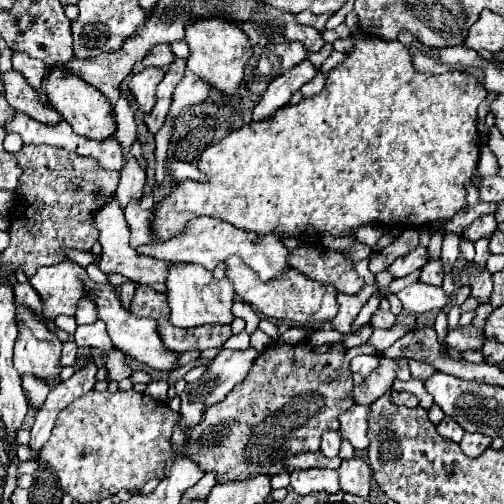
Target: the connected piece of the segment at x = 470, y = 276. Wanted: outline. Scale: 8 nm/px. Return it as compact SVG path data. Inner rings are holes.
M469 263L461 273L461 285L469 285L471 297L475 297L479 303L485 303L491 295L491 273L487 269L479 271L475 263Z

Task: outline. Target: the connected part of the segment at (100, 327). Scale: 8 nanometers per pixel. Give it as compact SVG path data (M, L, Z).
M97 320L92 324L79 325L73 337L75 337L75 343L79 347L96 347L104 350L107 354L113 349L106 325L101 320Z

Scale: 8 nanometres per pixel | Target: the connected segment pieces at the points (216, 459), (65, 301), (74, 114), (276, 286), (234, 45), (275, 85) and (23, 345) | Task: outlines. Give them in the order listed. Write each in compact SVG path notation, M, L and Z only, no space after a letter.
M311 343L269 345L263 353L259 353L243 383L235 385L221 403L207 409L207 415L203 415L203 423L199 423L195 431L191 431L191 439L187 439L187 451L191 459L195 459L205 471L215 471L217 479L221 483L227 483L227 481L251 479L251 475L263 471L267 471L269 475L281 473L283 471L281 461L287 455L319 451L321 435L325 431L337 431L339 429L337 415L353 405L351 399L353 381L351 381L349 361L345 359L345 351L347 347L343 343L333 343L325 355L317 355Z
M63 261L59 265L41 267L31 279L31 287L43 301L43 317L55 321L59 315L75 315L77 301L83 297L83 283L79 275L85 269L75 261Z
M55 67L55 71L49 71L47 83L43 83L43 91L47 91L51 105L55 107L55 111L59 111L59 115L63 115L63 119L73 127L73 131L81 137L87 139L109 139L115 135L117 125L111 117L111 103L103 97L101 91L95 91L95 87L91 87L89 83L83 83L83 79L75 79L73 75L63 75L63 69Z
M231 255L225 261L225 267L227 267L225 277L235 283L235 293L239 295L239 299L245 301L247 305L251 305L255 311L259 311L267 319L293 321L297 325L313 325L313 321L323 323L323 321L331 321L337 315L339 305L337 305L335 287L323 285L319 281L313 281L307 275L303 275L301 271L297 271L297 269L285 269L275 279L271 279L269 283L263 283L255 275L255 271L251 271L235 255Z
M201 17L195 23L189 23L185 29L185 41L189 45L189 59L187 59L187 69L191 69L193 73L197 73L203 81L207 81L211 87L215 87L221 93L237 93L239 85L243 83L243 67L247 63L247 59L251 57L251 43L247 39L247 35L229 19L223 17Z
M305 59L303 63L299 63L297 67L293 67L291 71L287 71L285 75L275 79L273 83L269 83L265 95L261 97L261 101L253 109L253 121L269 121L275 115L275 111L281 109L283 105L287 105L291 101L291 95L303 83L311 81L313 77L315 77L315 69Z
M15 303L15 317L19 327L13 357L15 369L21 375L39 375L41 379L47 379L47 383L51 383L53 377L61 371L59 357L63 343L31 309Z

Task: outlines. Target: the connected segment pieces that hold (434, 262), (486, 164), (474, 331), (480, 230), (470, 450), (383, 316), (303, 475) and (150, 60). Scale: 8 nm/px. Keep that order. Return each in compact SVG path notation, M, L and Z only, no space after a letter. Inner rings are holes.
M431 259L429 263L425 263L421 267L419 281L427 283L427 285L441 287L441 283L443 283L443 263L441 263L441 259Z
M482 145L480 149L480 159L478 164L478 170L482 177L495 176L498 174L498 161L496 157L491 153L491 150L487 145Z
M467 325L467 327L455 327L447 331L445 337L447 345L451 345L457 351L465 351L465 349L481 349L483 347L483 333L481 329Z
M487 213L487 215L481 215L479 219L475 219L471 225L467 225L463 231L461 231L461 239L467 239L467 241L477 241L481 237L487 237L487 235L493 235L493 231L497 229L497 221L495 221L495 215Z
M465 433L463 441L459 443L461 451L463 451L467 457L473 457L473 459L479 457L479 455L483 455L483 451L489 449L489 445L491 445L491 439L483 437L483 435L479 435L479 433Z
M377 309L371 315L371 327L375 327L375 329L389 329L393 323L395 323L395 315L391 311Z
M307 469L291 473L291 487L297 495L309 495L315 491L339 493L339 475L331 469Z
M157 45L149 51L149 55L143 57L141 63L145 67L163 67L163 65L171 65L173 59L175 59L175 55L173 55L169 45Z

